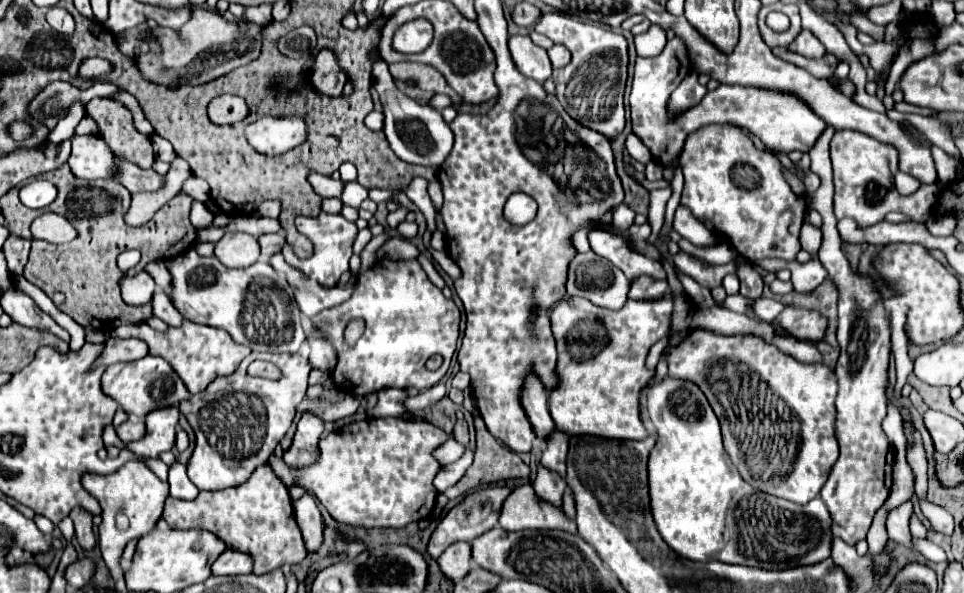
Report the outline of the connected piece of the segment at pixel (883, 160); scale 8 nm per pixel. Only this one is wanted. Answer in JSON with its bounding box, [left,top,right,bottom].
[830,130,938,226]

